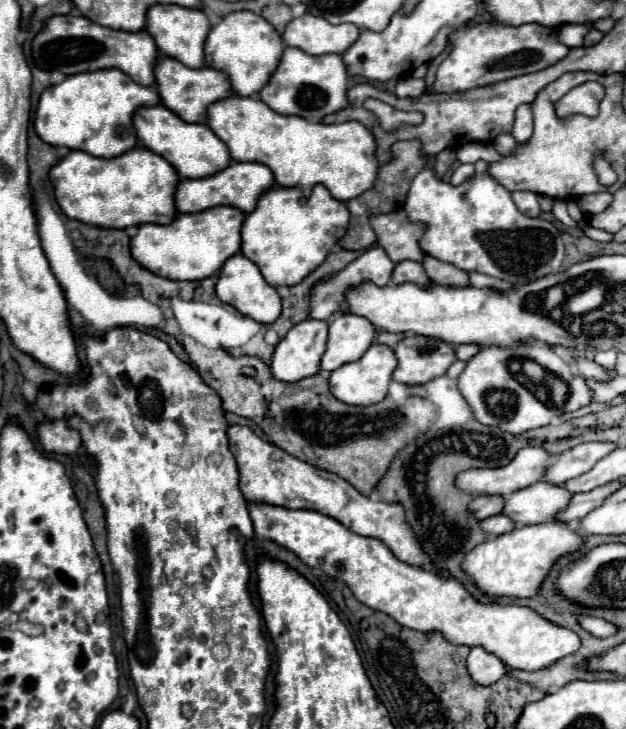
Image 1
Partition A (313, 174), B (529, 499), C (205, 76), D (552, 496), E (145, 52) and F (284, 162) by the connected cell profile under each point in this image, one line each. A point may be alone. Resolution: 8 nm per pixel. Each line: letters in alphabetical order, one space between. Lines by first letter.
A F
B D
C
E

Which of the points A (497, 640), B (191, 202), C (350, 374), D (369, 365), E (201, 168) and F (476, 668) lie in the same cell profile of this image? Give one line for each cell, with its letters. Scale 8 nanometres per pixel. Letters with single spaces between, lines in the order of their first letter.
A
B
C D
E
F

